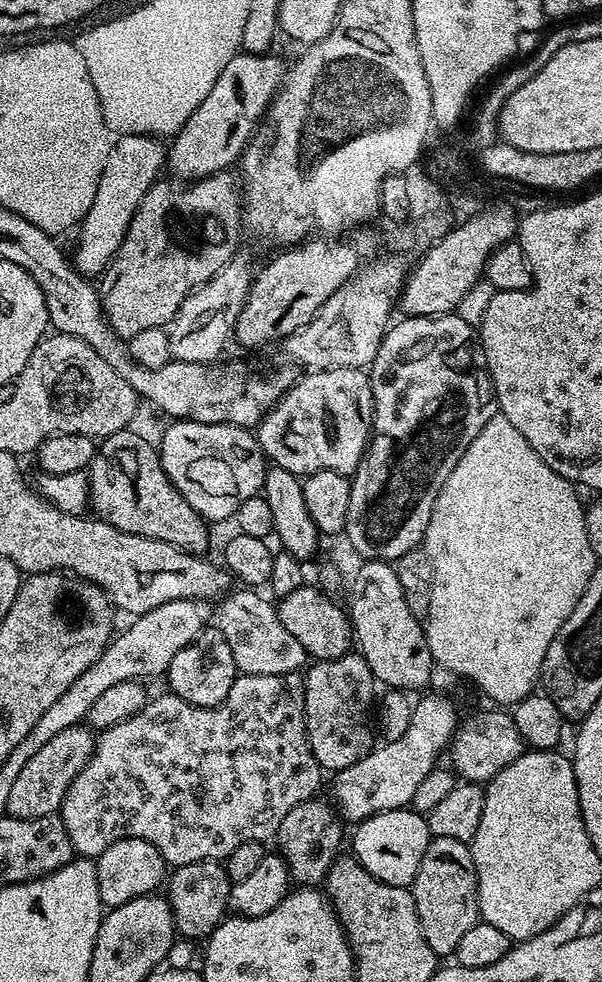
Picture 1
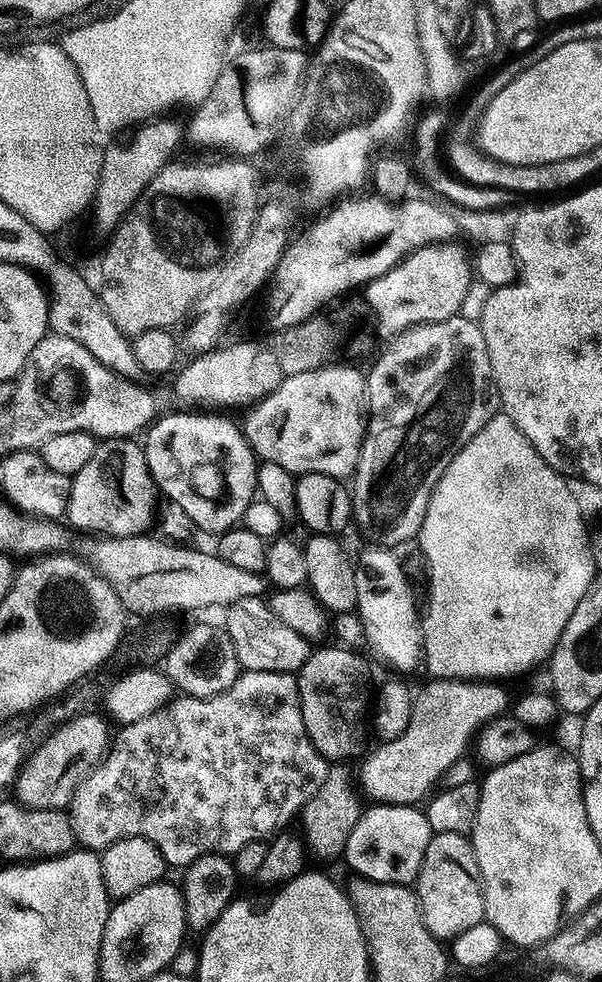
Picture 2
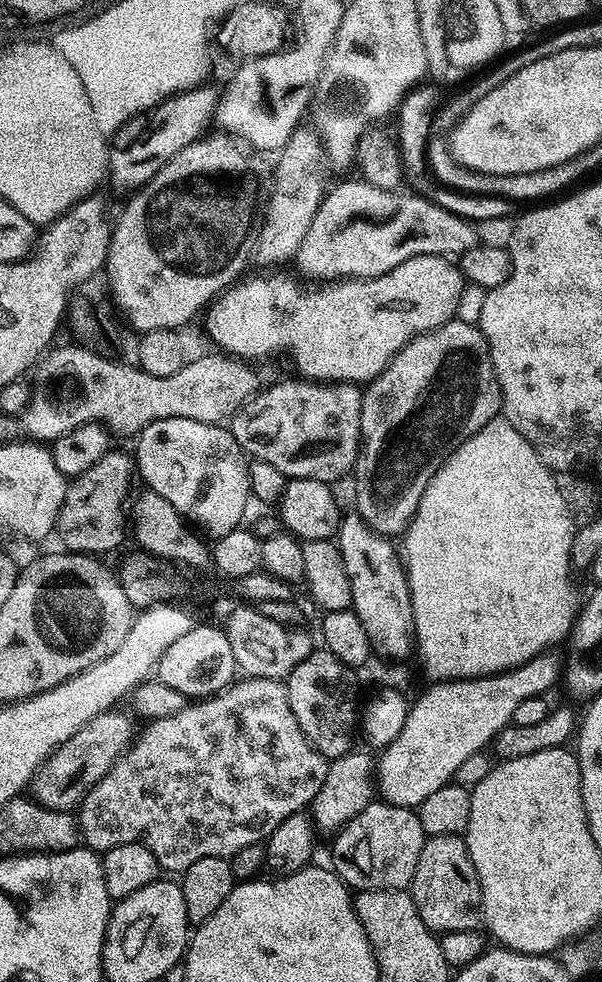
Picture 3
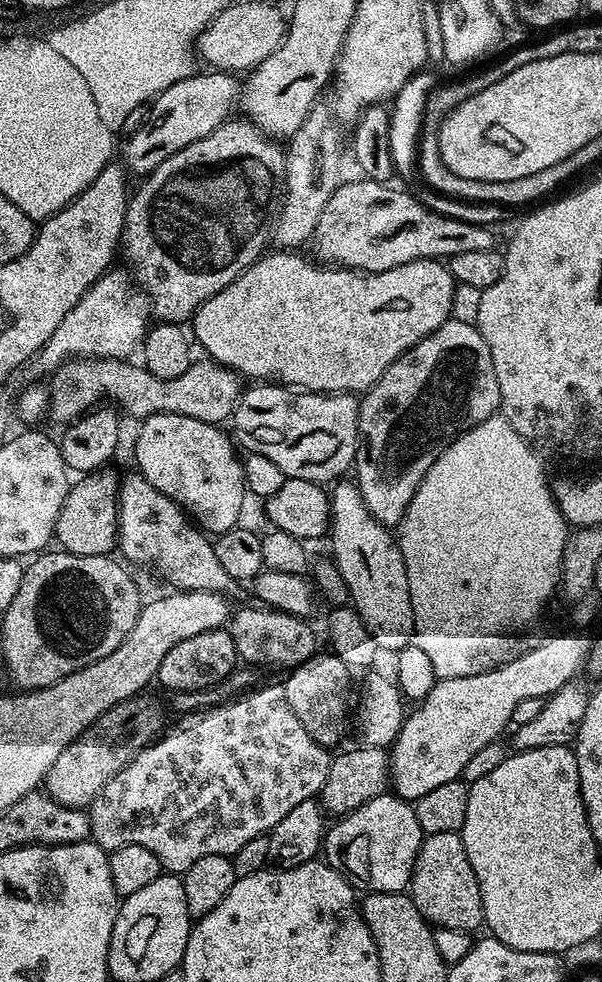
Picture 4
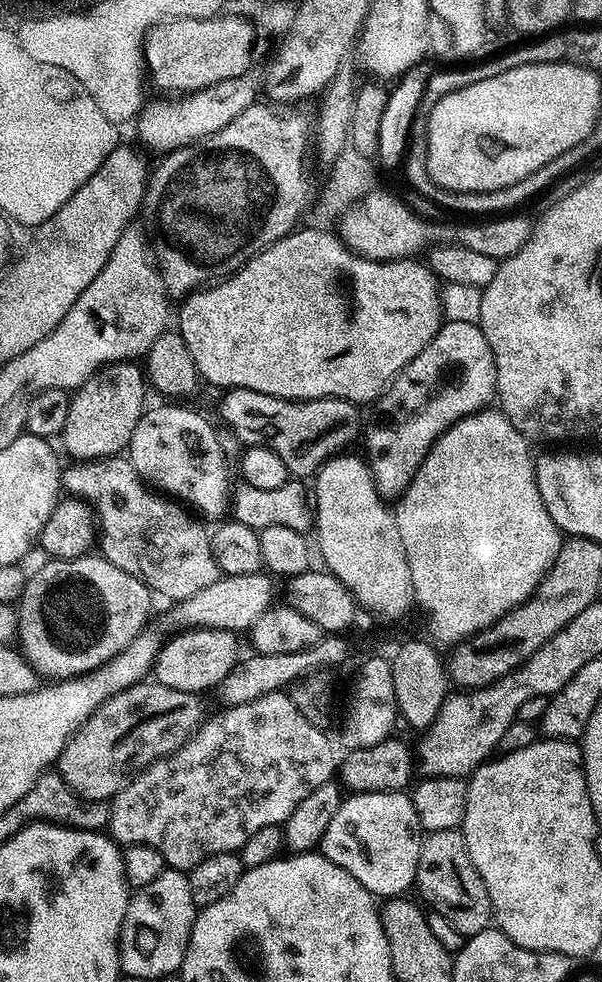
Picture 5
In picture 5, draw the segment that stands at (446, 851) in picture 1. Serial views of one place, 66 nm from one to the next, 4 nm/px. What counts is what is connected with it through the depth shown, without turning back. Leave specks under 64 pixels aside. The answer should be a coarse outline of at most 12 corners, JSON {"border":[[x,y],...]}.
{"border":[[460,828],[421,839],[414,888],[465,938],[493,923]]}

